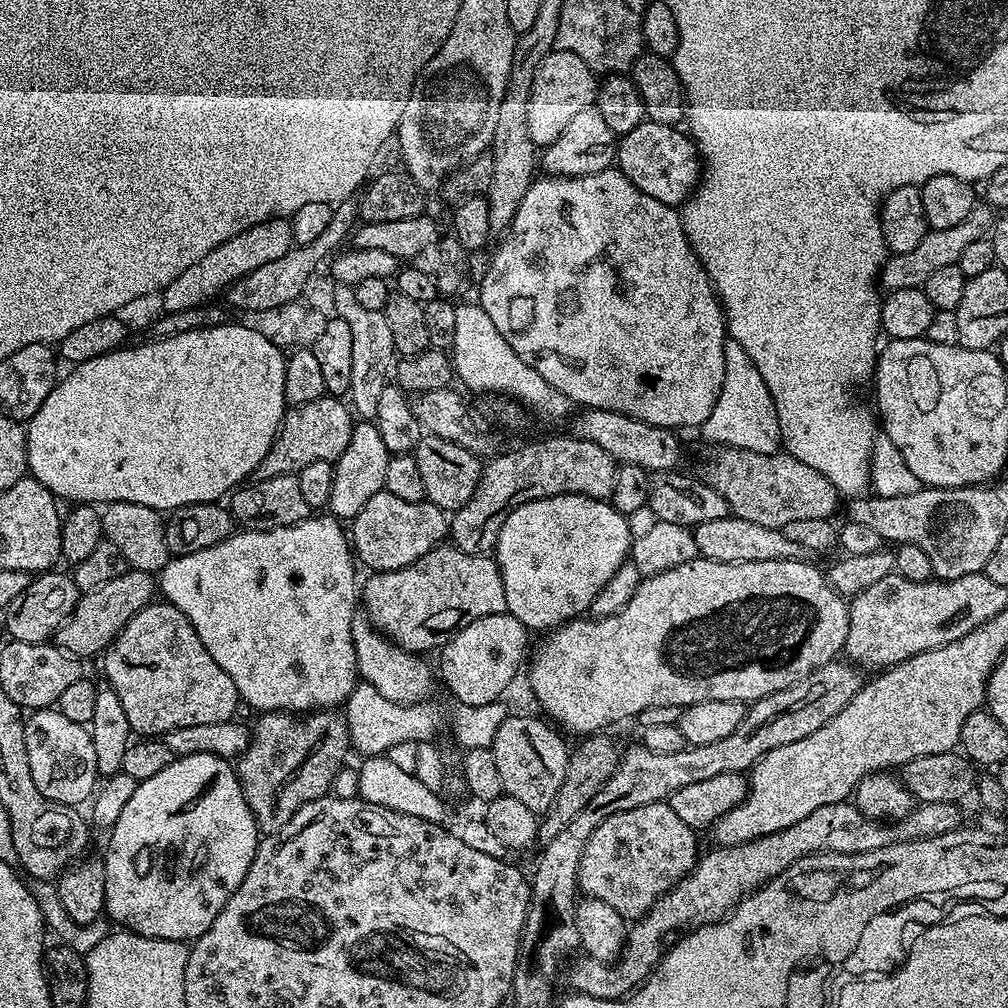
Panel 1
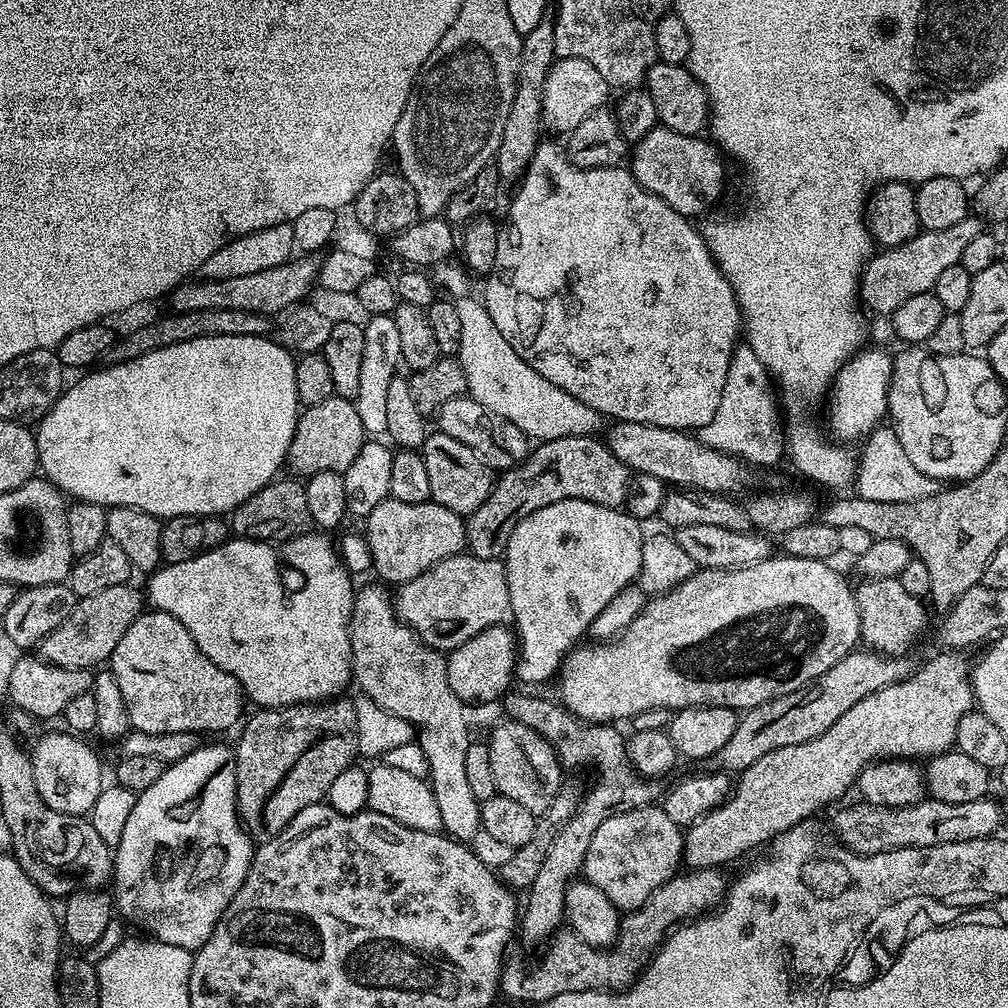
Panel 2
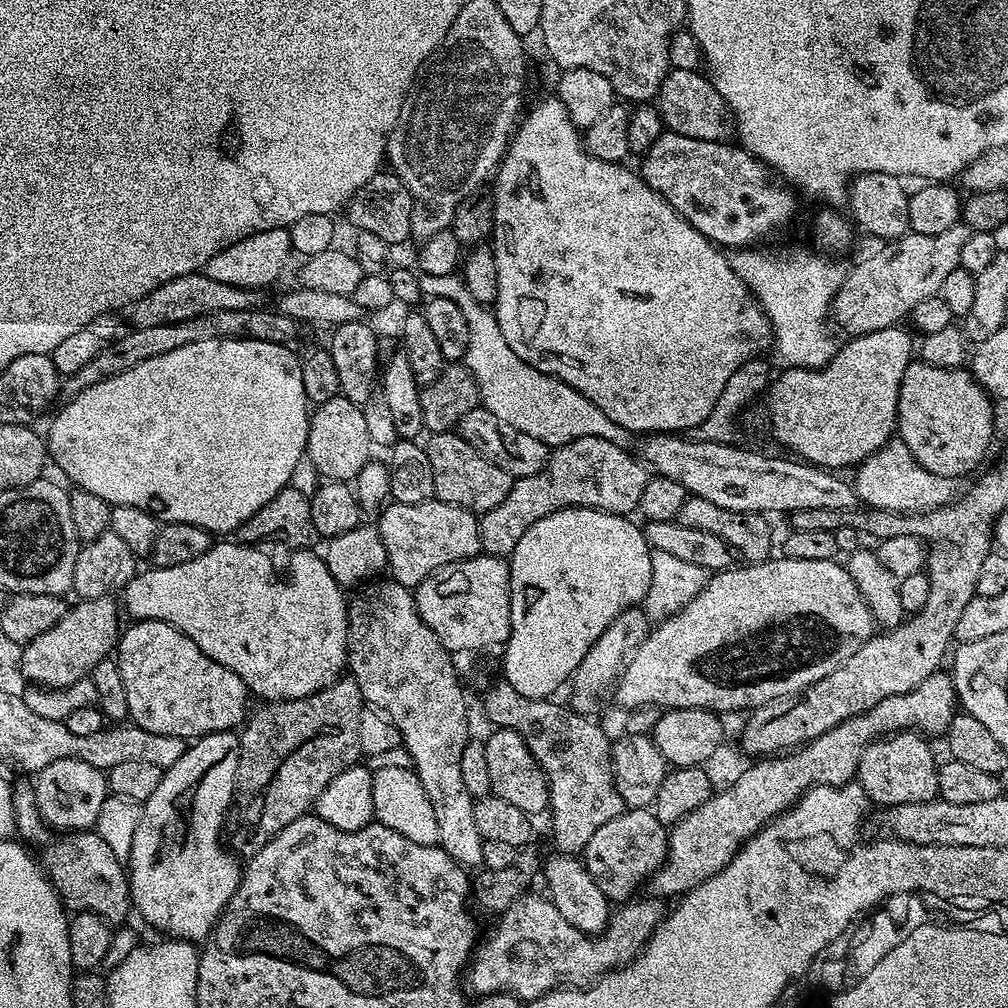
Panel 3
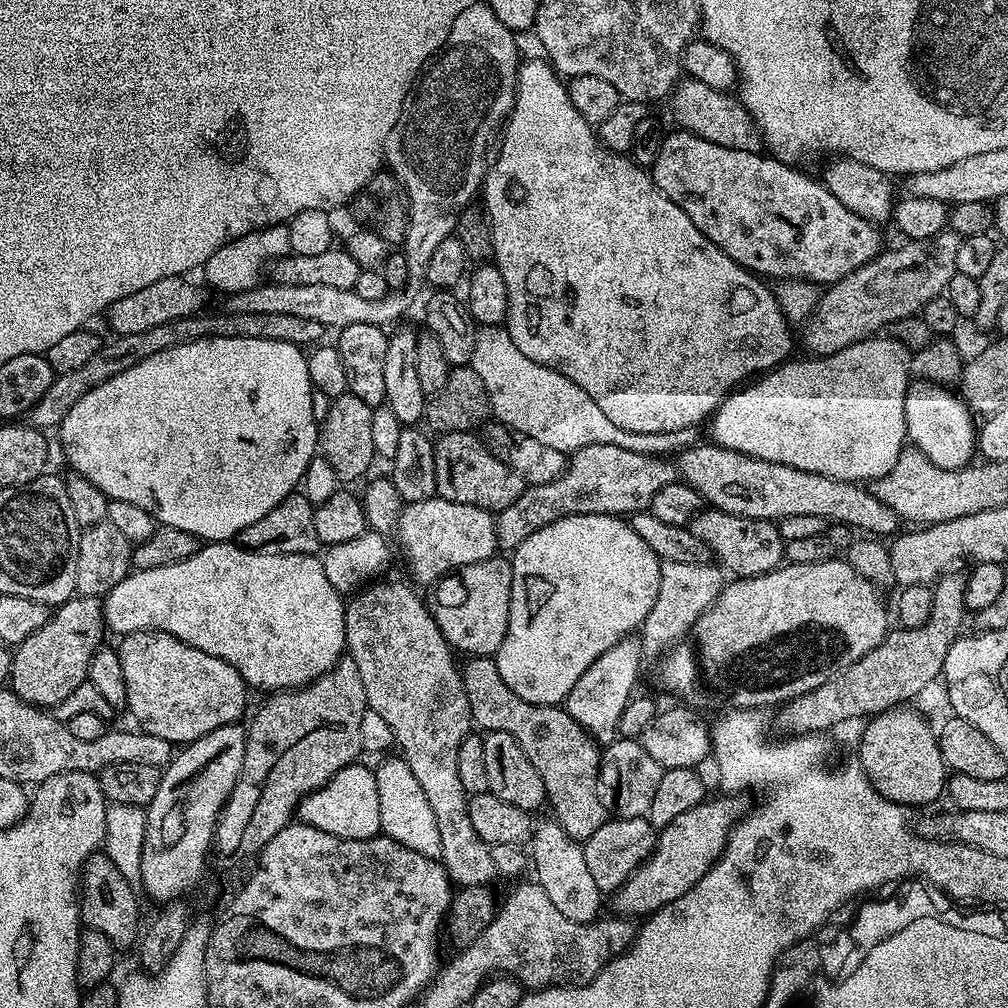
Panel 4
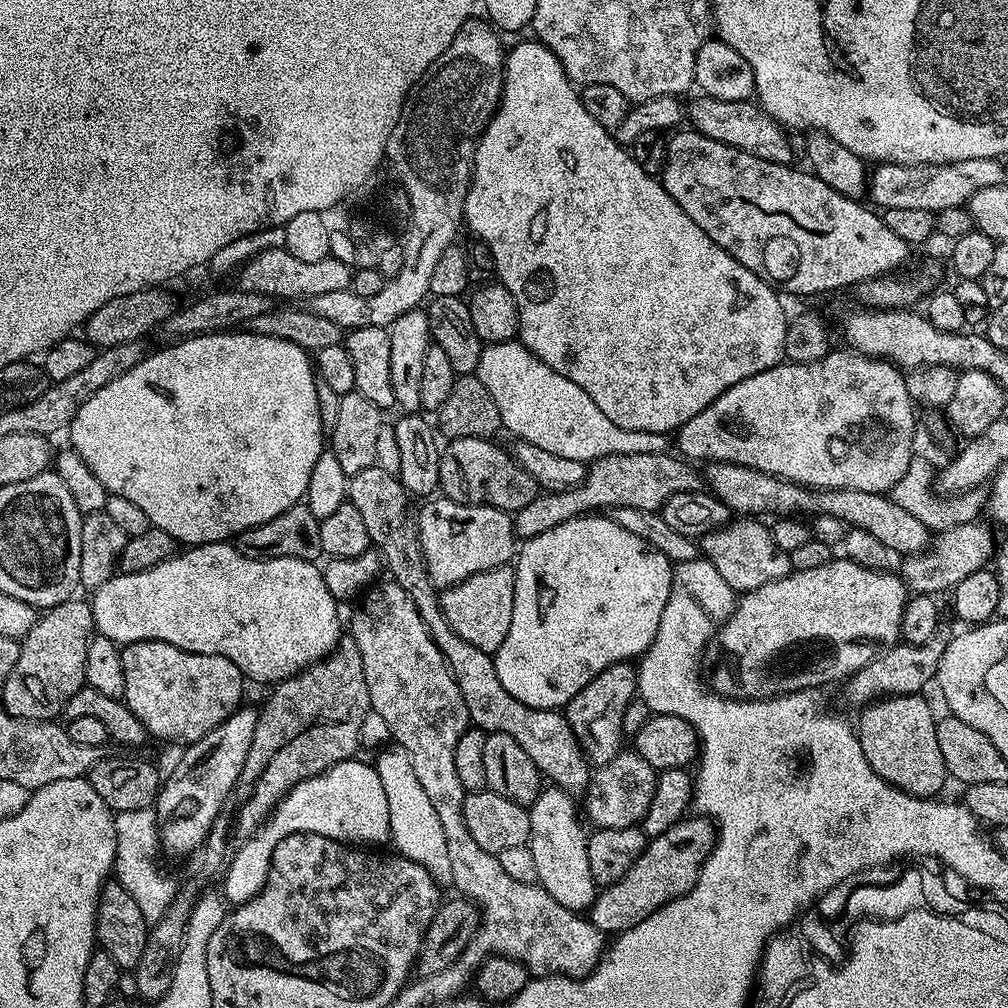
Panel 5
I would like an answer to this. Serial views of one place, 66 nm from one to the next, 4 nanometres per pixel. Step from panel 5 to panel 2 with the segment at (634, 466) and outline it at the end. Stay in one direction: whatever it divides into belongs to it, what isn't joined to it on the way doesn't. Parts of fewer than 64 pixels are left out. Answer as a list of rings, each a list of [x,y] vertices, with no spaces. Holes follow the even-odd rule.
[[[567,436],[537,443],[515,468],[495,477],[492,492],[466,517],[466,548],[471,555],[496,552],[503,557],[514,526],[522,518],[563,500],[585,500],[607,508],[620,508],[628,498],[630,470],[610,451],[603,439],[591,436]]]

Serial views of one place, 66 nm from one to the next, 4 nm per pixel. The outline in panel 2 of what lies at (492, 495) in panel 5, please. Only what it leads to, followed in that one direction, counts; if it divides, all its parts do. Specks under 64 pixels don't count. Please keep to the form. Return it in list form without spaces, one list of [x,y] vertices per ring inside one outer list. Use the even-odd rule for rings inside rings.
[[[438,430],[429,431],[423,446],[418,451],[422,462],[426,462],[426,475],[432,495],[431,503],[446,506],[446,510],[454,510],[459,516],[466,518],[471,512],[478,510],[478,506],[482,506],[482,502],[491,494],[494,483],[493,469],[488,468],[486,462],[482,462],[482,458],[478,458],[474,450],[470,450],[470,446],[462,446],[462,442],[450,438],[450,434],[442,434]]]

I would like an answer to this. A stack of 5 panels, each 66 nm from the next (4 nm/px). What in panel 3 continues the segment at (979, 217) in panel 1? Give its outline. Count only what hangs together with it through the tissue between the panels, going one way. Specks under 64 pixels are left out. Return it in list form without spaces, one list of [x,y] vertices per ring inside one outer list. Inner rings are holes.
[[[961,222],[950,226],[943,234],[909,231],[907,236],[880,246],[873,256],[847,269],[842,286],[832,301],[831,319],[836,319],[837,326],[848,338],[899,325],[903,316],[904,319],[911,317],[914,306],[922,302],[922,298],[940,295],[942,281],[960,267],[962,246],[966,246],[969,234],[968,225]]]

